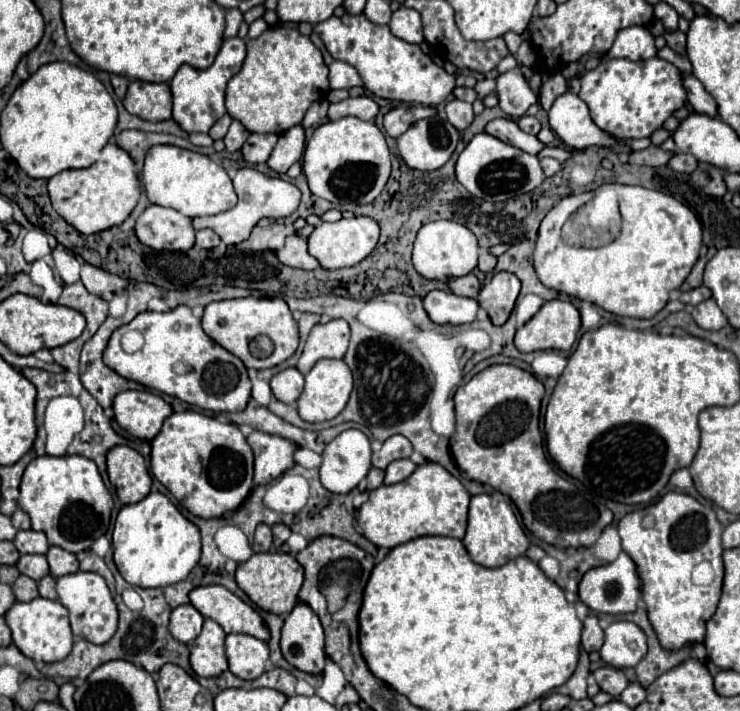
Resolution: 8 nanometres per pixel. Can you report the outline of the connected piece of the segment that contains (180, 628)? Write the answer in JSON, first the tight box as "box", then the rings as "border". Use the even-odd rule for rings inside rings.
{"box":[170,604,202,644],"border":[[[184,604],[172,610],[170,614],[170,632],[172,636],[182,642],[182,644],[190,644],[202,630],[202,614],[192,606],[192,604]]]}

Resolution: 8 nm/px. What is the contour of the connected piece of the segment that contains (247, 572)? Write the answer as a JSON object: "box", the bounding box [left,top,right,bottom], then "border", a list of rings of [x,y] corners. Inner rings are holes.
{"box":[236,552,304,614],"border":[[[264,552],[264,554],[252,554],[250,560],[238,566],[236,570],[236,582],[238,586],[248,594],[248,598],[262,610],[272,614],[288,614],[298,602],[298,590],[304,580],[302,566],[290,556],[282,552]]]}

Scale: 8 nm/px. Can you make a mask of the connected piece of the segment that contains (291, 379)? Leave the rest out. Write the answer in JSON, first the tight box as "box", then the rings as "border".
{"box":[270,368,304,404],"border":[[[286,368],[270,380],[270,388],[278,400],[294,404],[304,388],[304,376],[296,368]]]}

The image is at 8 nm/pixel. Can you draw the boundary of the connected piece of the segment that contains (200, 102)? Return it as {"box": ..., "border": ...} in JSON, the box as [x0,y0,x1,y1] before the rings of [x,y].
{"box":[170,36,246,134],"border":[[[234,36],[234,38],[224,40],[224,44],[210,68],[196,70],[188,64],[180,66],[180,70],[176,72],[176,76],[170,82],[170,90],[172,90],[172,98],[174,98],[172,118],[180,124],[180,128],[184,132],[188,132],[188,134],[208,132],[212,128],[212,124],[226,114],[226,106],[224,106],[226,84],[242,68],[244,58],[246,58],[246,46],[238,36]]]}

